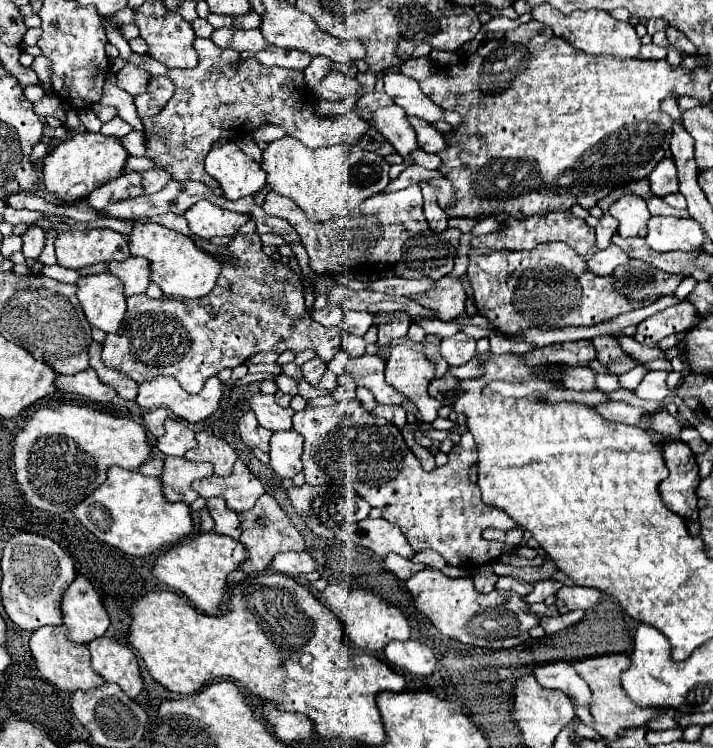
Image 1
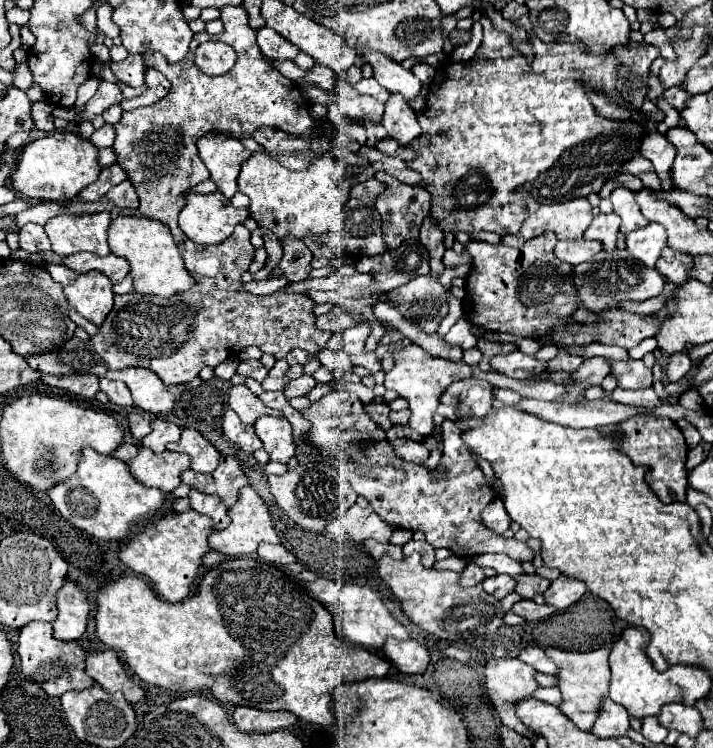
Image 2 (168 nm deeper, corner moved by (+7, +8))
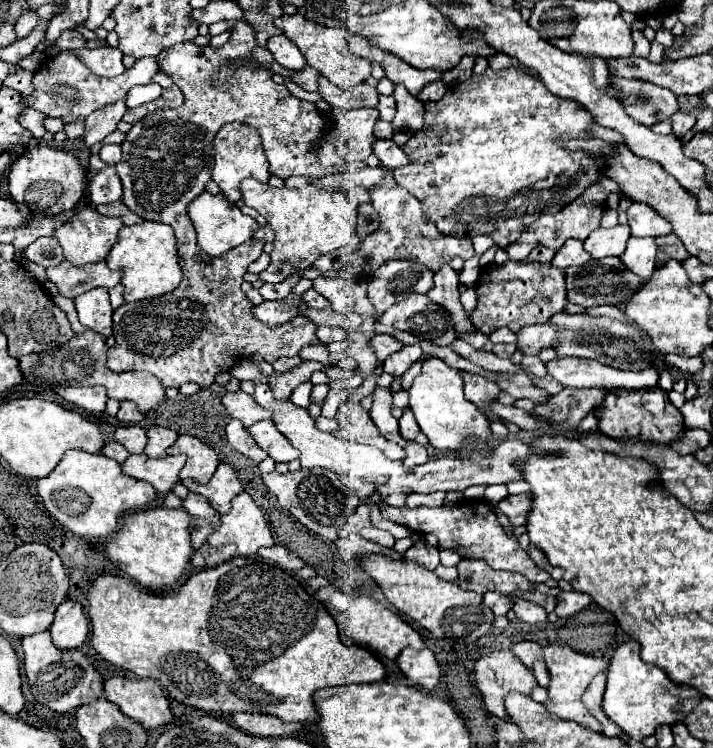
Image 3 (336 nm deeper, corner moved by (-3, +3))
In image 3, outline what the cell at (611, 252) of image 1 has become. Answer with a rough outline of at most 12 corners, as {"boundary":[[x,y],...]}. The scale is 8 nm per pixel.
{"boundary":[[568,239],[552,265],[566,269],[592,261],[582,241]]}

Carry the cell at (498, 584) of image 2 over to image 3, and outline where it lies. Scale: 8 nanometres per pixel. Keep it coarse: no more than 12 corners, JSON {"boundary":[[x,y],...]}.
{"boundary":[[490,591],[484,605],[494,615],[506,615],[514,601],[508,595]]}

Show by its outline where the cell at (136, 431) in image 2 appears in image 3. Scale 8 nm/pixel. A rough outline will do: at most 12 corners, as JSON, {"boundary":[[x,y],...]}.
{"boundary":[[118,427],[114,439],[130,453],[142,453],[146,429]]}

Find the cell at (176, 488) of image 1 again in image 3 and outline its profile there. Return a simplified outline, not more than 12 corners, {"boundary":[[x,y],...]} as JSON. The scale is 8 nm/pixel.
{"boundary":[[130,455],[122,471],[170,493],[180,483],[184,457]]}

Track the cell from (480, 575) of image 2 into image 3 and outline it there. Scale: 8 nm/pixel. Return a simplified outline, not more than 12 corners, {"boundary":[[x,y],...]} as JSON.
{"boundary":[[462,559],[458,583],[466,591],[514,593],[522,579],[484,561]]}

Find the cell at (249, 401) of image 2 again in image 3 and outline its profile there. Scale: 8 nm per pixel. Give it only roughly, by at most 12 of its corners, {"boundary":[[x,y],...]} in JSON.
{"boundary":[[244,391],[226,393],[222,403],[230,417],[240,419],[244,427],[272,413],[256,405]]}

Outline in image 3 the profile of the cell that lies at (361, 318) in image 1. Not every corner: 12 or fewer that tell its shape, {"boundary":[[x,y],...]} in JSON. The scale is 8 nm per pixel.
{"boundary":[[318,327],[318,339],[328,345],[346,339],[342,327]]}

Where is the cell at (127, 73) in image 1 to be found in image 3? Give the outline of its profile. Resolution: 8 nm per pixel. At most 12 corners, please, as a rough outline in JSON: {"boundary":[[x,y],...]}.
{"boundary":[[118,99],[86,119],[84,143],[90,147],[112,133],[126,113]]}

